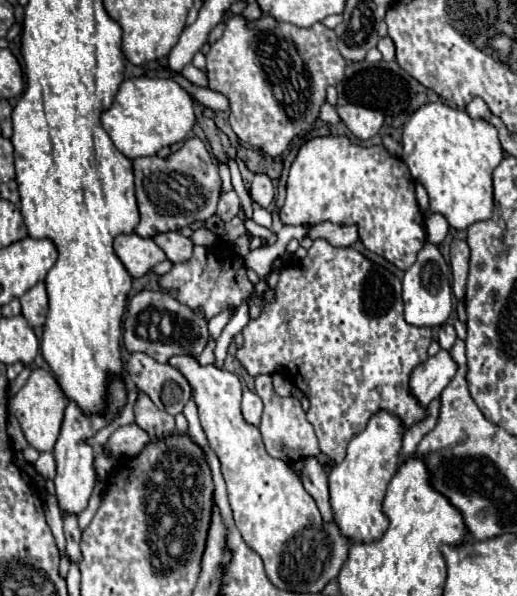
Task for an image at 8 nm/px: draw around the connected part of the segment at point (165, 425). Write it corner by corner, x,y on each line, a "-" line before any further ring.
139,393
139,399
135,403
135,423
155,437
165,437
175,431
173,415
157,409
145,393

